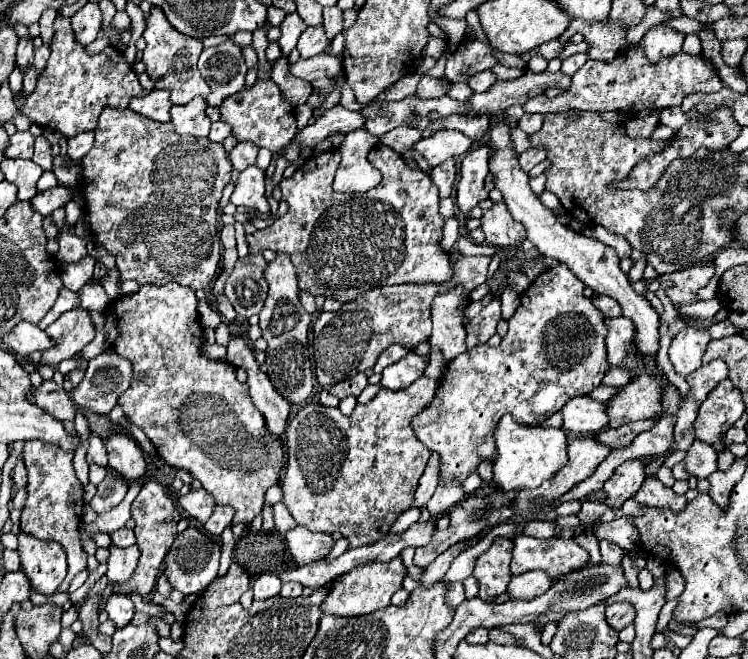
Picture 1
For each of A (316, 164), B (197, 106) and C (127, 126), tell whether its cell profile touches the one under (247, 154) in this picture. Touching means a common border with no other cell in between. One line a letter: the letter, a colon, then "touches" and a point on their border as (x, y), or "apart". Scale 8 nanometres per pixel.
A: apart
B: apart
C: touches (230, 163)

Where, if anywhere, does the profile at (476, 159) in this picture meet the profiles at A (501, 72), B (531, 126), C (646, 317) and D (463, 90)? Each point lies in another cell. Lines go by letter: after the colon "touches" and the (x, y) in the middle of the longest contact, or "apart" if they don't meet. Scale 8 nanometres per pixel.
A: apart
B: apart
C: touches (488, 158)
D: apart

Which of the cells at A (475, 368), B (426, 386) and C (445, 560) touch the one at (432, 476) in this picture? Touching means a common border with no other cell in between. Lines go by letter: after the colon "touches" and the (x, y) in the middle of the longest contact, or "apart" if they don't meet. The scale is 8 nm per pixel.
A: touches (440, 462)
B: touches (420, 478)
C: apart

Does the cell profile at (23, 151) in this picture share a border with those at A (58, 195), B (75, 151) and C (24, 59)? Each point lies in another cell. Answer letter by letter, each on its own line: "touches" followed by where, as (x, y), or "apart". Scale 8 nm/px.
A: apart
B: apart
C: apart

